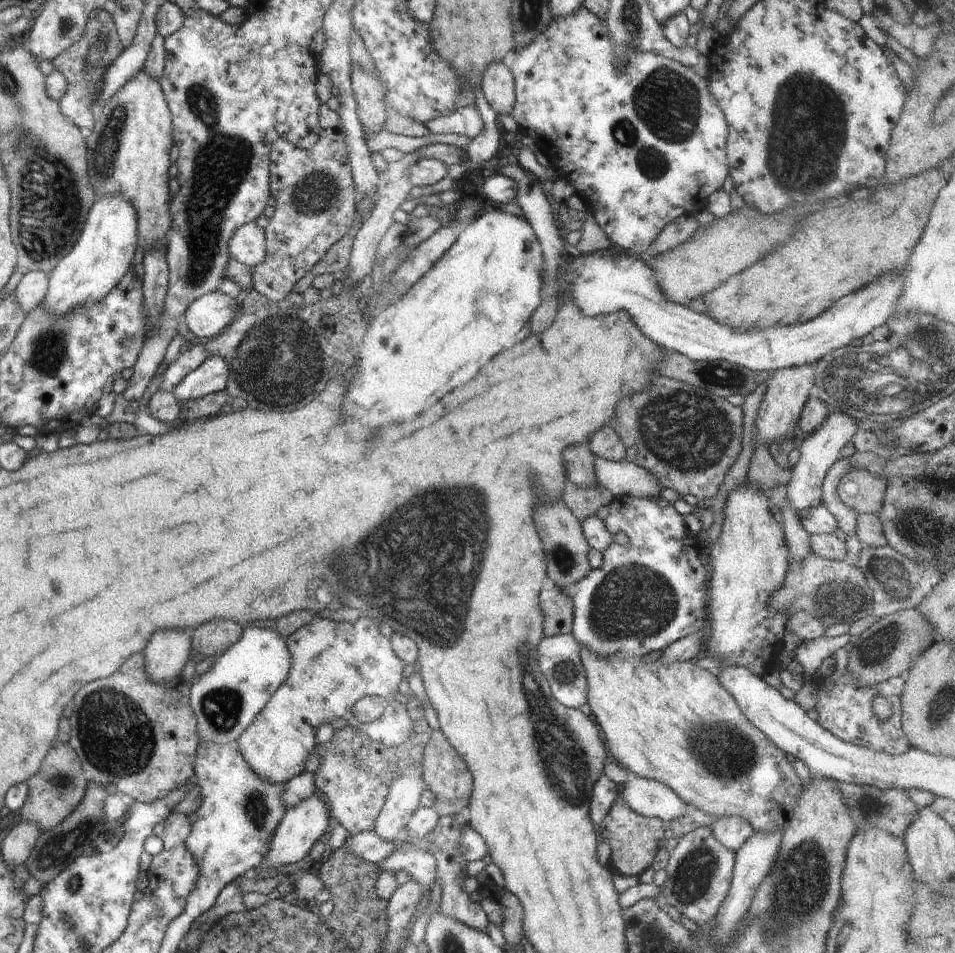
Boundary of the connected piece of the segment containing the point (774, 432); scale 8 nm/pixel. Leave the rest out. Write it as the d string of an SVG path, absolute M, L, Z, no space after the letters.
M810 364L804 366L792 366L792 368L780 368L774 375L769 376L764 392L764 398L760 402L760 410L756 417L756 442L758 445L770 445L776 438L792 439L795 430L798 430L802 409L806 401L813 394L815 383L814 368Z

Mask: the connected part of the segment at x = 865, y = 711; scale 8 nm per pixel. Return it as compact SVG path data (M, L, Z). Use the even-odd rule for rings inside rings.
M838 671L819 685L818 701L813 709L818 712L817 721L822 728L828 730L838 740L856 746L864 746L864 748L870 748L874 752L886 752L890 755L906 753L912 746L902 730L901 723L901 695L905 681L905 676L890 677L880 684L872 686L872 688L862 688L862 686L856 686L856 680L848 674L848 671ZM878 695L884 696L892 704L892 715L887 720L878 720L874 714L872 702L874 697Z

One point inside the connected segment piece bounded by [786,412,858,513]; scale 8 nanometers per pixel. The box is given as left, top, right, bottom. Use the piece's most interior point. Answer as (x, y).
(818, 452)

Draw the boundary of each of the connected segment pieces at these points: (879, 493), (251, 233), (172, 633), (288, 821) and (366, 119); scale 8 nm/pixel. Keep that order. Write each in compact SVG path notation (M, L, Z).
M853 468L840 479L837 491L840 500L856 513L875 514L883 506L886 484L885 473L873 474L864 469Z
M256 221L236 229L229 240L229 253L232 259L246 264L250 269L260 264L266 256L264 229Z
M162 630L152 634L142 650L145 670L152 682L168 682L181 676L182 668L193 656L191 631Z
M315 791L308 800L302 800L299 805L287 808L274 833L270 848L272 850L266 855L264 866L274 866L274 864L284 866L300 862L310 852L314 842L326 833L329 817L328 805L316 796Z
M354 66L352 70L352 88L357 102L356 114L360 120L363 131L372 136L384 129L385 100L384 84L377 76L366 74Z

